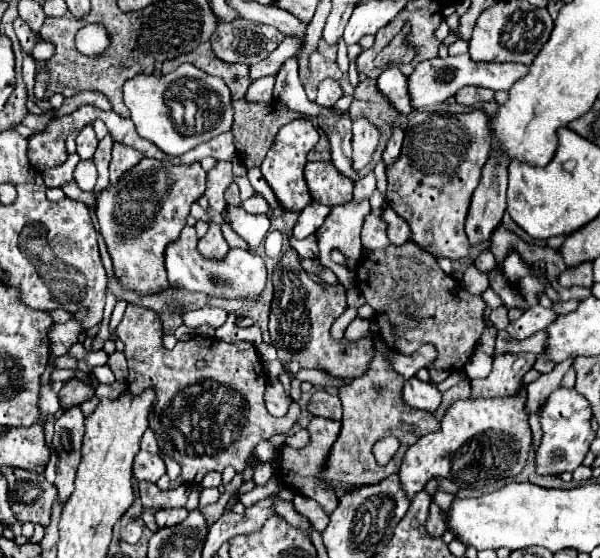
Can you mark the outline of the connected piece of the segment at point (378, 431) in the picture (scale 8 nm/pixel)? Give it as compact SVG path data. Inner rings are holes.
M381 339L375 341L375 347L377 347L377 359L373 359L369 371L363 377L353 379L349 385L339 387L339 399L343 403L343 421L341 421L343 427L329 455L331 465L329 469L325 469L327 473L325 477L333 483L333 487L337 487L337 493L343 493L349 487L357 487L357 485L379 483L381 479L397 473L405 451L413 443L417 443L423 435L439 427L439 421L429 411L411 409L405 407L405 403L401 403L401 375L393 371L387 361L387 353L391 349L385 347ZM389 435L397 437L401 441L401 447L387 465L379 465L373 455L373 445Z

